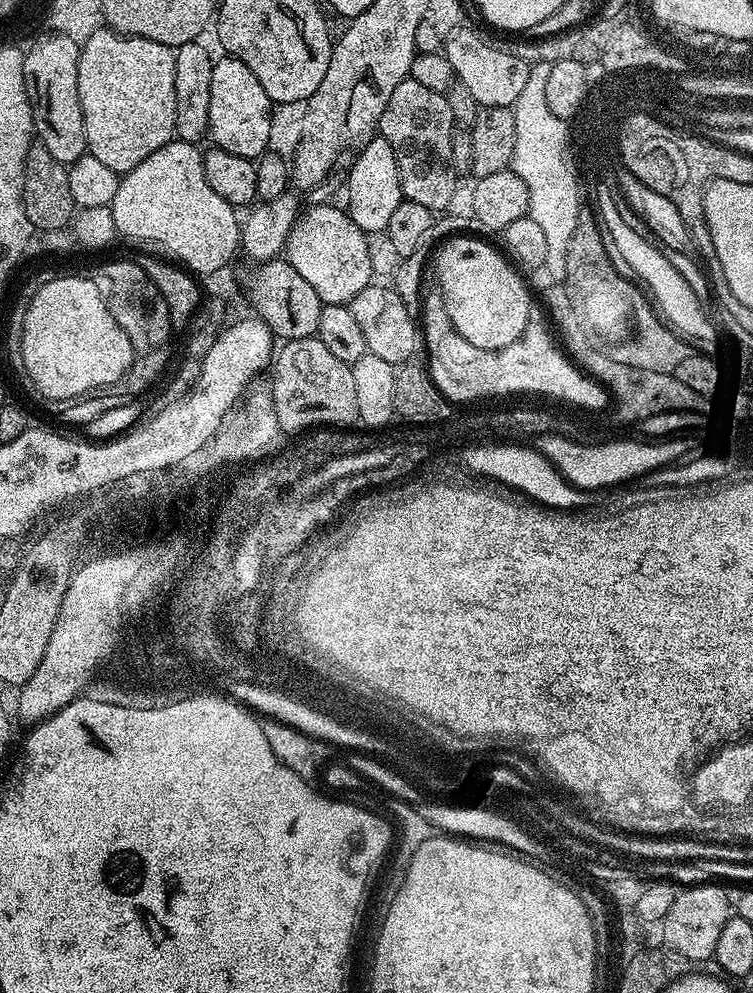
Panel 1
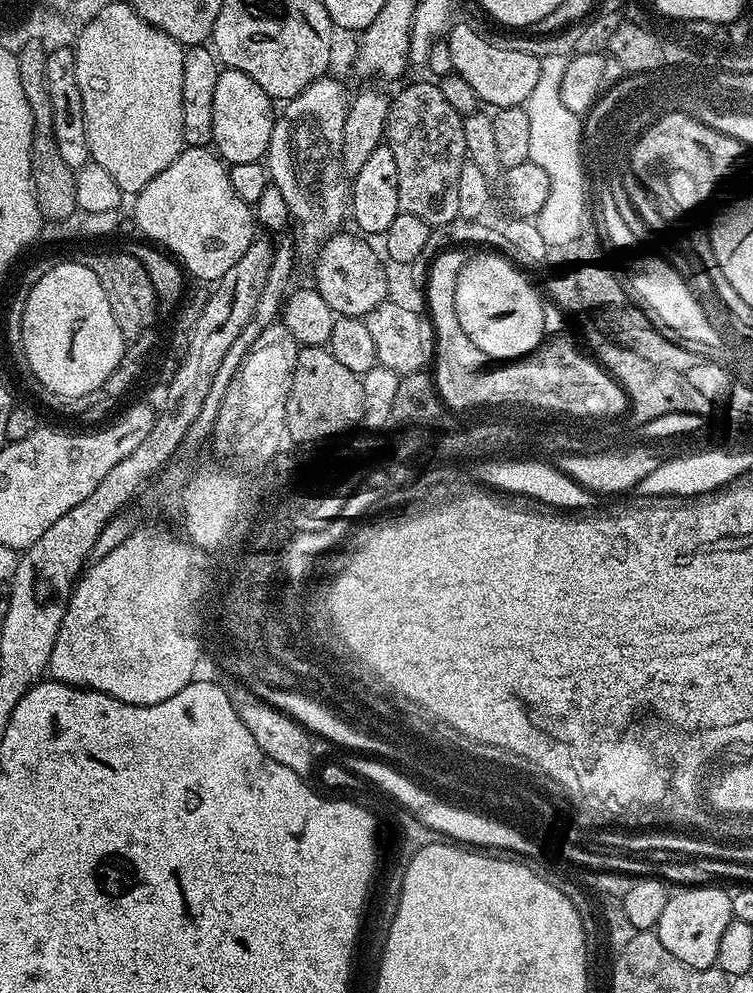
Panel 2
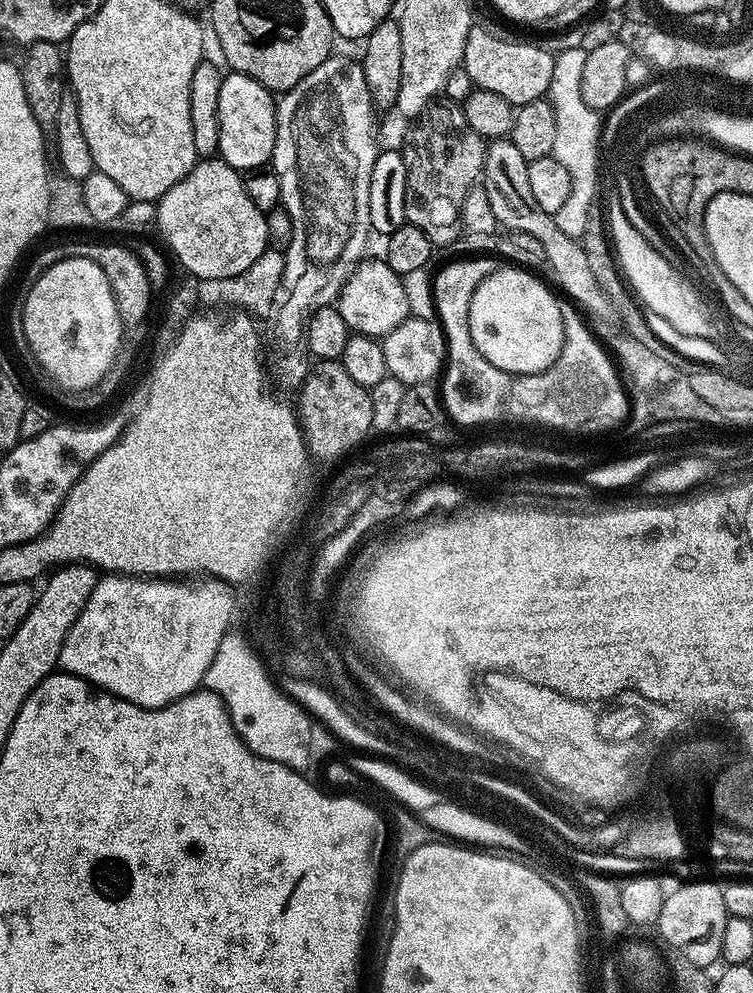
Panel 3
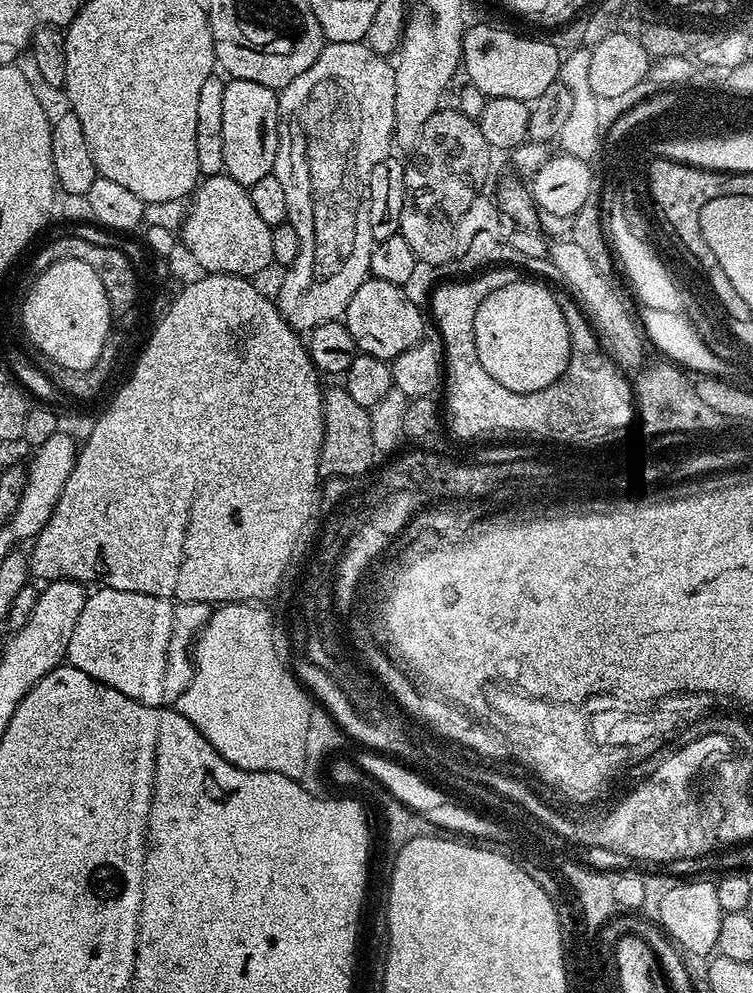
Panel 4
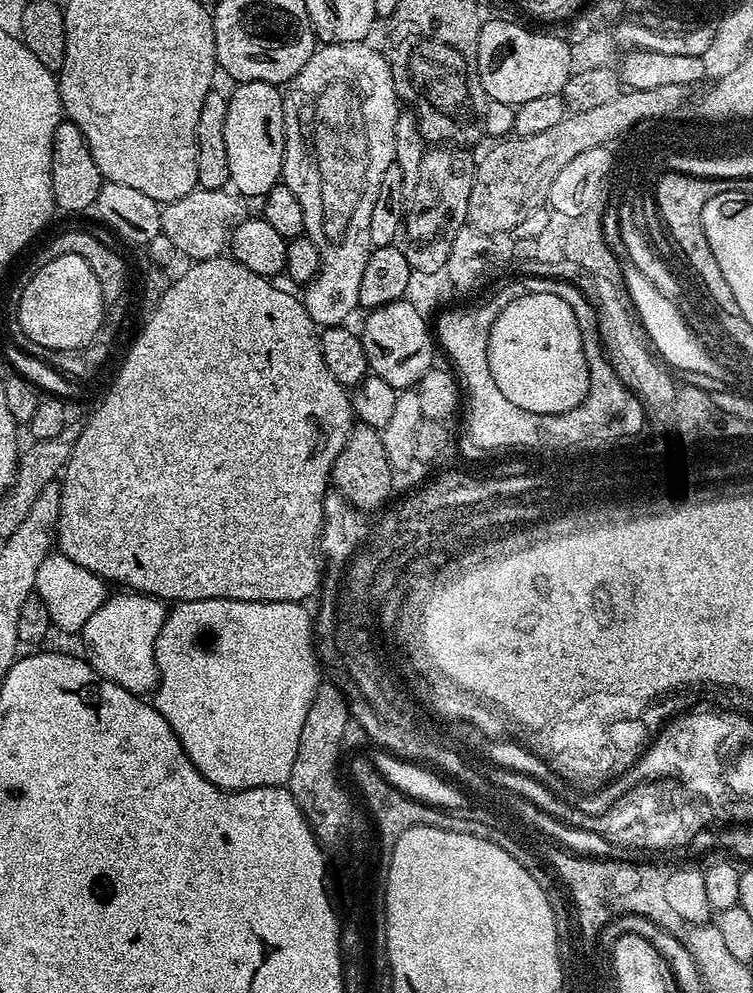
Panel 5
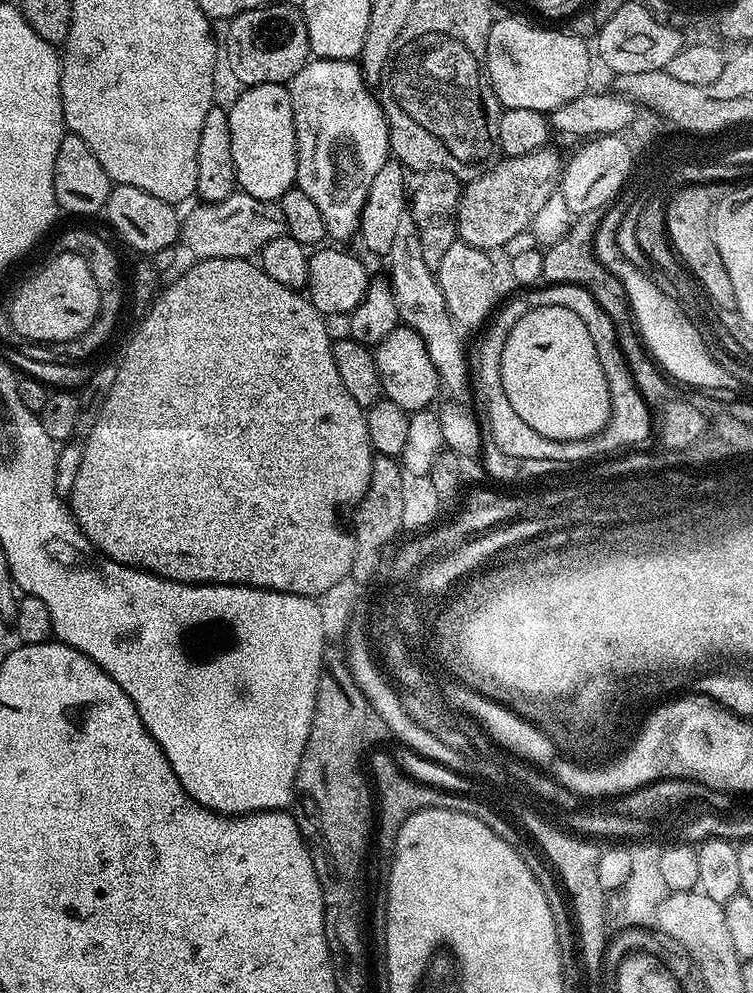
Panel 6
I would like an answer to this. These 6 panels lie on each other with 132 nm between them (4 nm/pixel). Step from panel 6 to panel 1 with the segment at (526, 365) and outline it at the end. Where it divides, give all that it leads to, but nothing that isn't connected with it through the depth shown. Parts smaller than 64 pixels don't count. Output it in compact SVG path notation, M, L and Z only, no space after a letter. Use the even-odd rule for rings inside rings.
M456 234L435 249L434 284L445 300L446 311L455 330L482 350L498 351L523 334L528 311L534 304L528 299L529 285L520 281L519 274L515 272L517 269L503 255L500 257L486 241L475 240L474 236Z

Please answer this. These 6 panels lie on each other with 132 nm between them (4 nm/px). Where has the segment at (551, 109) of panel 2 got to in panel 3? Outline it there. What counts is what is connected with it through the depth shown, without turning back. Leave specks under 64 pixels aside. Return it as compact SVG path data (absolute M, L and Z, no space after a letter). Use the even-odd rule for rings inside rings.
M580 47L571 48L565 52L555 53L554 76L550 78L548 87L547 101L552 105L554 114L554 144L552 146L552 155L555 160L562 162L566 168L566 174L570 176L570 186L580 184L598 184L590 182L590 176L598 176L600 162L594 162L594 166L588 158L584 160L582 146L578 144L598 144L600 143L602 116L595 112L586 102L582 102L582 66L586 66L588 57Z

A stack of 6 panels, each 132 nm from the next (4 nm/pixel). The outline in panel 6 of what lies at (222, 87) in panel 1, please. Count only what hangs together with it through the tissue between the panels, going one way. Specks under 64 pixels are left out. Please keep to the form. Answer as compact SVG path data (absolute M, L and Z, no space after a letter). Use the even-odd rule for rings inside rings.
M253 84L228 108L230 118L230 154L234 154L234 170L239 191L254 198L279 202L282 194L296 184L296 131L294 110L287 87L282 84Z

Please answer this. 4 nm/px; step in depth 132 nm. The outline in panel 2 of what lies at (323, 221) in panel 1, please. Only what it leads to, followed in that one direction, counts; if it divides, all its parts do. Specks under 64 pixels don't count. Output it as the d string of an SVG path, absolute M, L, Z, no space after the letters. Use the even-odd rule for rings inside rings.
M333 235L319 245L323 254L318 260L314 287L322 294L322 298L326 298L326 302L337 317L363 318L389 299L384 264L366 241L359 240L364 238L359 235L356 235L357 237L339 235Z

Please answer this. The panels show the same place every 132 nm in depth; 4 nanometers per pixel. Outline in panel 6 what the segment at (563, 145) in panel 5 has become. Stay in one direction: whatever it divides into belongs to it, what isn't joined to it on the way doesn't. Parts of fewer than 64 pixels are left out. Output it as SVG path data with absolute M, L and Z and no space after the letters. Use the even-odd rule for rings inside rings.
M552 146L536 148L521 156L509 156L496 163L477 180L463 185L456 207L456 235L470 246L485 250L503 249L516 234L529 231L538 210L557 191L562 171L562 156Z

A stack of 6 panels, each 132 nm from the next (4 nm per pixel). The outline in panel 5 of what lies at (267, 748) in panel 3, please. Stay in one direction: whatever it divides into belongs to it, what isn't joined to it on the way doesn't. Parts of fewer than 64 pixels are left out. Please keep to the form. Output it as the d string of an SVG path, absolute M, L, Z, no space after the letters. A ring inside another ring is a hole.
M226 598L190 600L190 606L186 608L190 614L190 628L204 626L204 632L208 632L204 638L210 640L210 644L202 644L202 650L188 652L188 654L196 654L196 662L200 660L200 668L196 668L196 676L188 684L200 684L200 686L194 686L194 688L182 686L180 690L176 686L170 686L170 684L180 684L180 682L170 682L166 678L166 684L158 683L154 689L154 703L158 714L162 714L166 722L170 722L190 762L194 762L198 771L214 786L226 788L229 792L237 792L243 788L278 788L287 785L290 770L294 770L294 758L298 754L298 738L302 738L302 726L306 726L306 714L310 710L310 702L314 702L314 694L322 682L322 668L318 663L318 653L314 643L314 620L304 607L303 603L295 604L294 602L242 602Z

